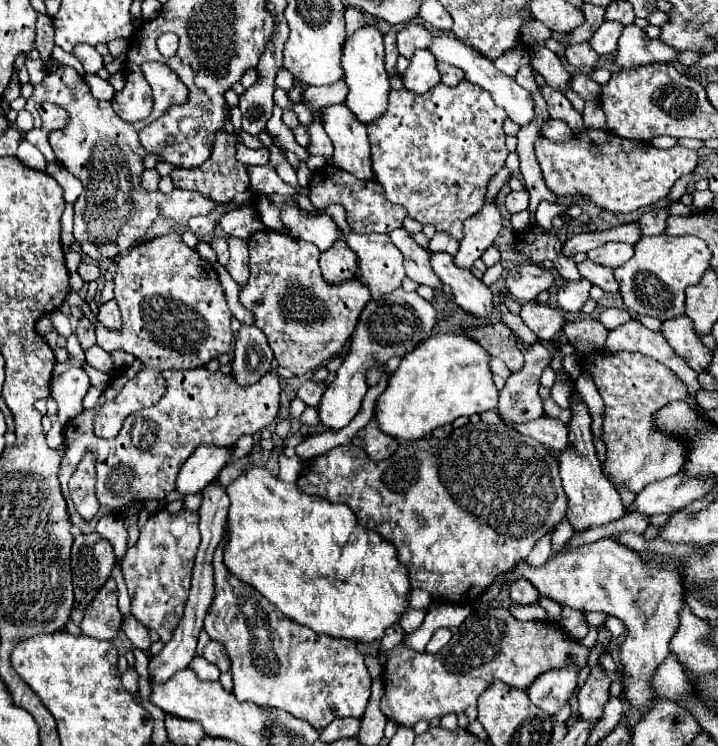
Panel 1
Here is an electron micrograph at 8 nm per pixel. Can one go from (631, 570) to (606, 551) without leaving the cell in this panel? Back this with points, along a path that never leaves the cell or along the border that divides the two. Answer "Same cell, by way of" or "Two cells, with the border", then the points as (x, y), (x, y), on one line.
Same cell, by way of (617, 563)

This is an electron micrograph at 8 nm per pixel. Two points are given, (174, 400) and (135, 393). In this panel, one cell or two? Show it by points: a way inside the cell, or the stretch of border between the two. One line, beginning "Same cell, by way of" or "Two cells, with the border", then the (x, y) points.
Two cells, with the border (120, 430), (127, 415), (151, 408), (163, 398), (163, 395), (167, 392), (167, 382), (165, 377), (163, 377), (163, 371), (197, 368)

